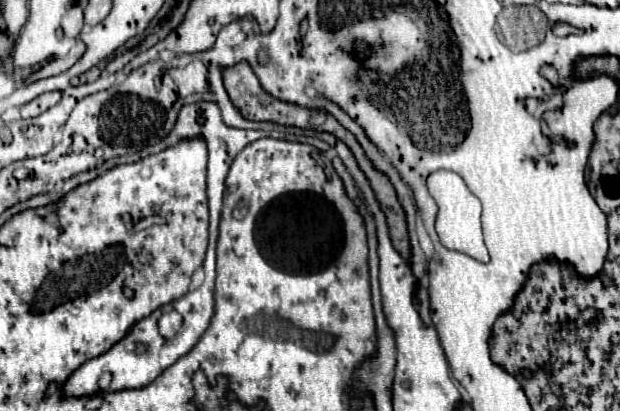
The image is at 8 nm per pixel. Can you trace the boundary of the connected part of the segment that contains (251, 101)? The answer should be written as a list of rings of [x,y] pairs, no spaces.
[[[240,61],[234,67],[224,69],[224,85],[226,85],[226,91],[232,99],[232,103],[240,109],[240,113],[246,119],[252,119],[252,121],[272,121],[272,123],[280,123],[280,125],[296,125],[296,127],[310,129],[312,119],[320,113],[318,109],[308,109],[308,107],[302,107],[296,103],[286,103],[286,101],[280,101],[280,99],[272,97],[270,93],[266,93],[262,89],[258,77],[254,75],[252,67],[246,61]]]

